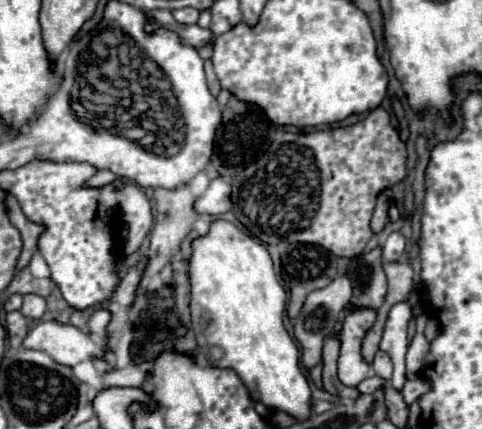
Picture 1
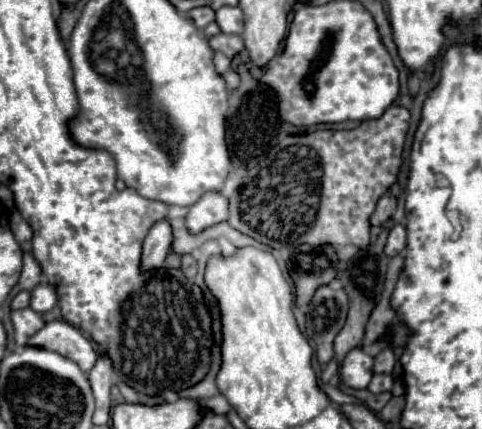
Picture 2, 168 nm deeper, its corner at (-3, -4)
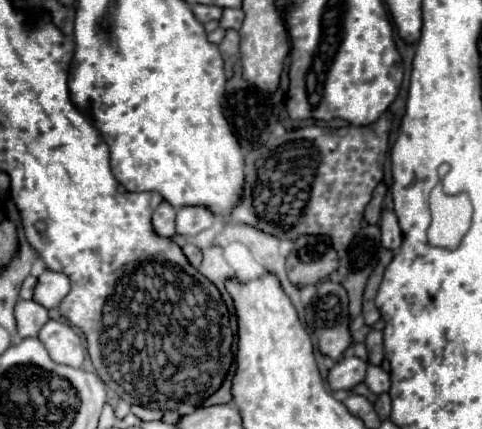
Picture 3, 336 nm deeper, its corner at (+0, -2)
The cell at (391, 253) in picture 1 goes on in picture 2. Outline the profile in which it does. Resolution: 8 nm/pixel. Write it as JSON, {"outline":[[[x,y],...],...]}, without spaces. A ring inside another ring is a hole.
{"outline":[[[402,225],[392,227],[390,235],[388,235],[388,243],[386,243],[386,257],[394,257],[398,253],[402,253],[406,249],[406,229]]]}

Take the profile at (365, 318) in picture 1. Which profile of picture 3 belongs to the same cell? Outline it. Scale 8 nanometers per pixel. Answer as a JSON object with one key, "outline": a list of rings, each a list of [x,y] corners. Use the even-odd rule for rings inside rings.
{"outline":[[[355,355],[341,357],[335,367],[327,375],[327,383],[331,385],[331,391],[351,391],[355,385],[359,385],[365,379],[367,363]]]}

